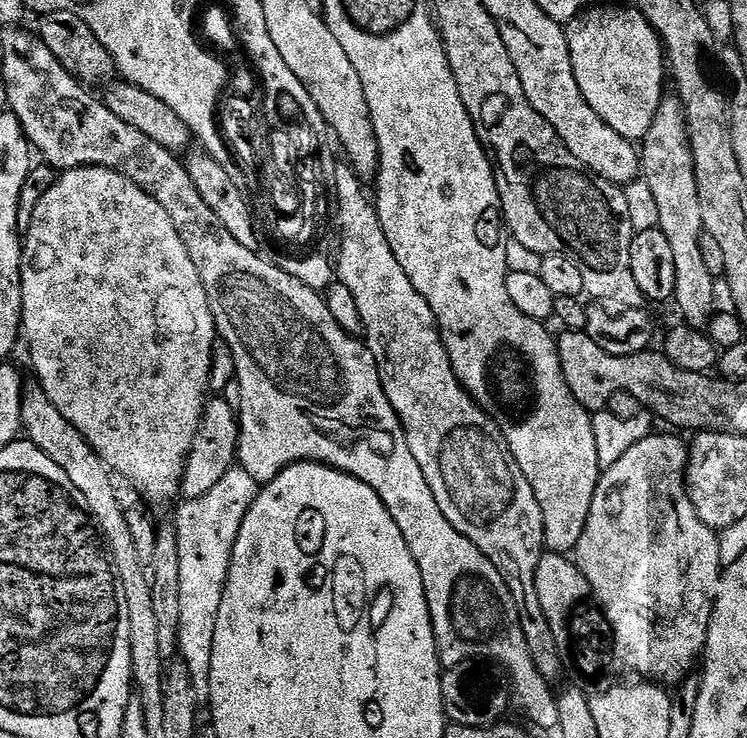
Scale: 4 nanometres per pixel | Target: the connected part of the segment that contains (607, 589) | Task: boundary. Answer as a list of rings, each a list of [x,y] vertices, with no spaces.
[[[649,434],[618,462],[603,469],[574,559],[586,578],[591,595],[612,623],[618,660],[645,681],[679,686],[693,675],[695,668],[692,667],[695,664],[697,667],[704,655],[712,606],[722,575],[720,537],[698,518],[698,510],[688,497],[684,469],[688,467],[689,445],[676,436],[656,435]]]

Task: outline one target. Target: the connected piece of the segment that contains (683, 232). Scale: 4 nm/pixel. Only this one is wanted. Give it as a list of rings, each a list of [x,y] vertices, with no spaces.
[[[675,94],[665,95],[661,100],[658,110],[654,114],[654,122],[650,122],[650,130],[642,141],[642,179],[649,184],[650,191],[654,194],[655,201],[658,202],[660,215],[658,229],[668,238],[674,255],[674,264],[676,265],[674,303],[676,302],[685,318],[683,321],[689,327],[705,329],[716,310],[714,306],[716,304],[715,284],[717,283],[716,277],[708,270],[702,255],[702,248],[700,248],[701,236],[705,233],[702,222],[702,202],[698,198],[698,178],[694,168],[694,154],[688,137],[684,103]]]

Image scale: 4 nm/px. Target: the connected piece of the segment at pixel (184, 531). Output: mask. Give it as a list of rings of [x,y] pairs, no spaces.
[[[234,466],[229,472],[222,474],[222,482],[218,482],[214,490],[206,490],[202,498],[185,499],[174,521],[178,582],[182,582],[178,650],[189,670],[193,689],[200,702],[207,701],[210,690],[210,654],[214,650],[214,626],[218,626],[218,606],[222,606],[222,594],[228,581],[234,542],[250,506],[256,500],[257,491],[256,480],[250,478],[244,468]]]

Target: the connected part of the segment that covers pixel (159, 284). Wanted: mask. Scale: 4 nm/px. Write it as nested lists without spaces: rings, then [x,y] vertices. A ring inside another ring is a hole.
[[[70,168],[61,171],[57,176],[60,177],[41,194],[40,201],[37,202],[36,209],[32,212],[32,221],[29,224],[27,221],[26,231],[22,236],[24,257],[22,258],[22,318],[20,322],[23,339],[26,341],[26,344],[28,340],[28,352],[32,355],[32,368],[36,371],[37,378],[40,379],[37,380],[39,387],[43,388],[46,395],[50,398],[50,402],[54,406],[58,406],[62,418],[66,418],[66,422],[70,422],[80,431],[82,438],[86,438],[86,442],[90,442],[92,449],[103,458],[105,464],[108,465],[109,469],[117,477],[125,476],[138,491],[145,492],[152,500],[172,500],[176,495],[179,497],[182,492],[184,467],[188,465],[188,455],[194,446],[194,438],[200,429],[200,418],[204,415],[204,405],[210,396],[209,380],[213,366],[213,348],[218,343],[214,314],[210,310],[210,302],[208,301],[208,295],[204,289],[202,278],[198,274],[198,266],[194,266],[194,258],[190,258],[190,250],[186,250],[186,246],[174,226],[174,218],[170,218],[170,214],[166,214],[166,210],[162,210],[159,202],[150,194],[146,194],[146,190],[139,188],[130,178],[118,174],[112,168]]]

